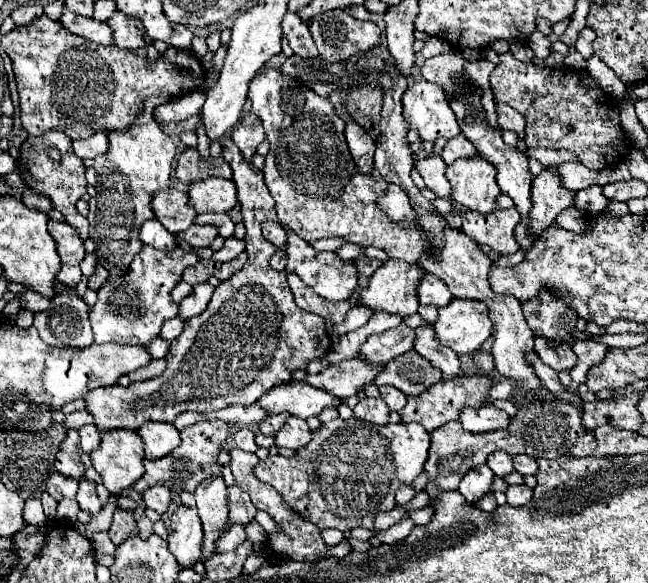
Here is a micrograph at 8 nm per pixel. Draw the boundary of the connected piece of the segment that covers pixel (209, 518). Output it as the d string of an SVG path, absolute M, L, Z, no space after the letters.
M220 475L204 479L200 487L196 487L196 507L204 527L204 543L202 557L206 561L214 553L214 541L224 533L226 517L228 517L228 501L226 501L226 483Z

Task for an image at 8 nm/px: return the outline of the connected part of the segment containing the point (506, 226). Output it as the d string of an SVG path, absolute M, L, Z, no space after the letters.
M496 209L488 215L466 211L462 231L468 237L472 237L478 245L488 245L496 253L508 255L518 251L514 235L518 223L520 223L520 213L516 209Z

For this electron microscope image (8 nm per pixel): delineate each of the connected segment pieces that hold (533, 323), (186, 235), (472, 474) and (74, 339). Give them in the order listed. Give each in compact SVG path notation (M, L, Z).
M546 289L540 291L540 295L536 299L530 299L526 303L522 303L522 309L524 309L524 317L530 325L530 329L534 331L534 335L542 335L542 337L546 337L548 341L554 341L554 343L572 343L570 333L576 329L578 315L564 301L554 299L550 295L550 291L546 291Z
M192 225L190 229L176 233L178 239L190 243L192 247L208 247L214 241L216 235L218 235L216 227L210 227L210 225L204 225L204 227L202 225Z
M484 463L484 465L480 465L480 467L474 467L472 471L468 471L468 473L462 477L458 491L466 497L468 503L476 503L484 493L490 491L492 479L494 479L494 473L492 473L492 469Z
M60 293L50 309L34 313L34 327L40 339L54 347L84 349L94 341L88 307L76 293Z

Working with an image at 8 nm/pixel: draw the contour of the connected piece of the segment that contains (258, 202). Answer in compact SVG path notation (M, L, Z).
M230 139L224 143L222 157L234 171L232 179L238 187L238 201L246 225L244 239L248 261L238 273L216 287L204 313L184 321L182 333L168 347L168 367L160 377L136 381L128 387L100 387L86 395L86 407L94 415L94 423L100 431L136 431L144 421L172 423L174 417L184 411L206 413L220 411L230 405L252 405L276 383L290 381L292 371L306 369L312 359L324 357L332 349L330 335L326 333L326 321L314 313L300 313L286 275L290 269L298 269L296 273L300 279L318 295L328 301L346 301L356 289L356 265L340 259L334 251L320 253L294 231L288 231L288 243L282 247L286 251L288 265L284 271L272 269L268 261L278 247L264 239L260 225L268 219L276 221L276 211L274 199L264 185L262 171L248 163Z

